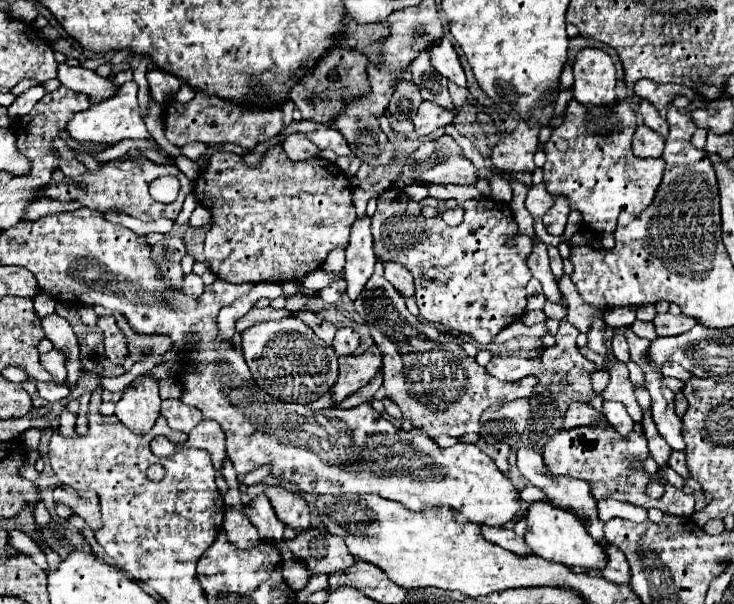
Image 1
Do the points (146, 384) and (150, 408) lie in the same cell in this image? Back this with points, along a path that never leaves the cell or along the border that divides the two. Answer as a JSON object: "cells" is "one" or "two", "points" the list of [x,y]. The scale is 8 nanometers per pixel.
{"cells":"one","points":[[150,396]]}

